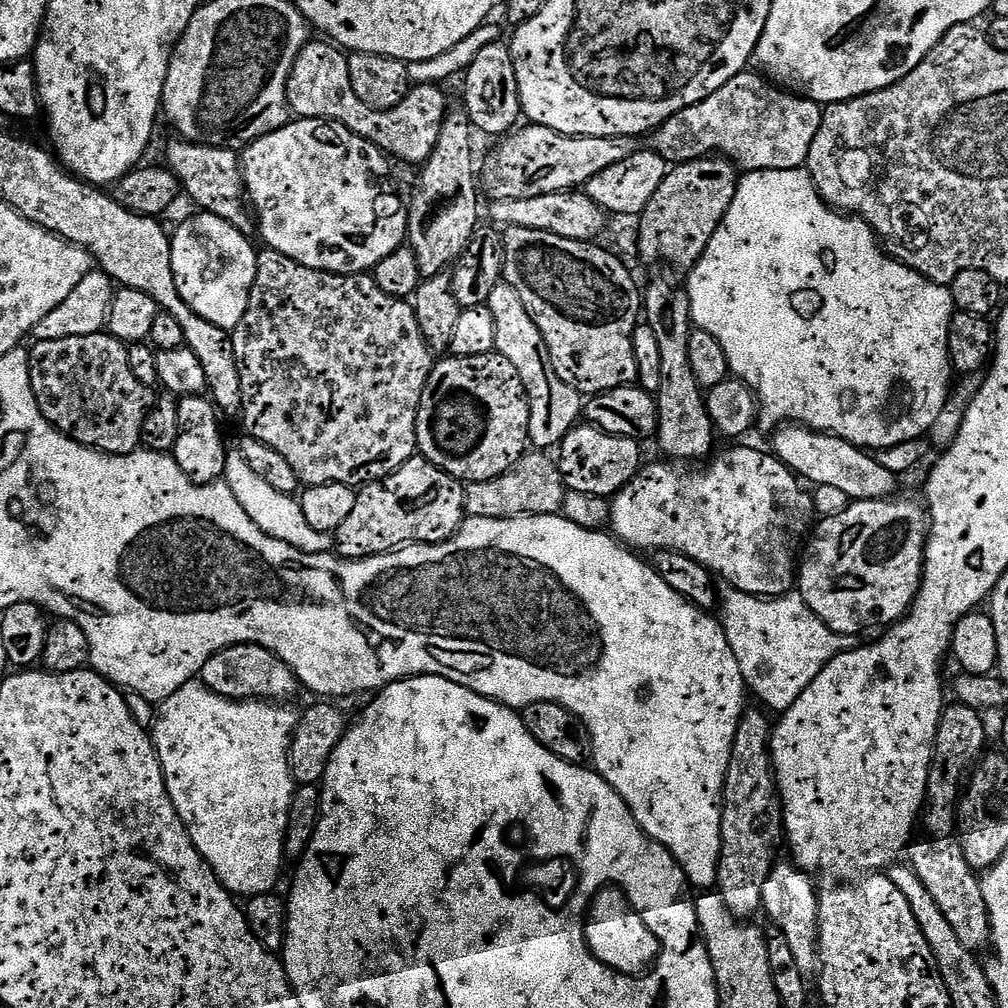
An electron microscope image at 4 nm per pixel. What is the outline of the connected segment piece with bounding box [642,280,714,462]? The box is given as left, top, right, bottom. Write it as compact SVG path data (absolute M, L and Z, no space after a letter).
M656 280L649 286L648 292L642 296L642 312L646 322L654 330L658 338L658 351L662 358L662 386L654 393L656 397L656 409L658 410L658 426L656 427L655 439L660 440L660 448L665 452L667 459L672 462L684 462L680 460L700 460L711 457L714 452L712 448L712 436L714 429L712 419L706 410L704 401L705 393L700 383L694 378L694 369L690 367L690 334L694 327L692 322L692 311L688 301L688 293L683 287L675 288L668 280Z

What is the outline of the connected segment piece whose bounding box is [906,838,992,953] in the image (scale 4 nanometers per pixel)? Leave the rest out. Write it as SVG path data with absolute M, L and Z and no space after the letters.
M917 839L907 849L907 863L914 870L914 874L922 878L922 886L926 886L926 891L934 897L934 902L938 902L938 910L942 910L946 922L950 922L958 942L962 942L966 950L975 953L979 953L980 948L987 949L992 938L992 927L986 910L986 898L982 898L981 877L972 869L970 862L966 862L959 843L923 839Z

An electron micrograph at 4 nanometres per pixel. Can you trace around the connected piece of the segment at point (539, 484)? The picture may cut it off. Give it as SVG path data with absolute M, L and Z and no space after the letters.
M532 450L514 462L498 478L473 480L464 489L464 510L474 518L505 520L515 516L555 516L561 511L566 493L559 463L551 455Z

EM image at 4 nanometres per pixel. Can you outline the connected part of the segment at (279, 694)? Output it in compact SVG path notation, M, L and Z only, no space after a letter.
M235 644L214 654L206 662L208 688L229 700L261 699L269 702L288 702L300 683L288 666L272 651L257 644Z

